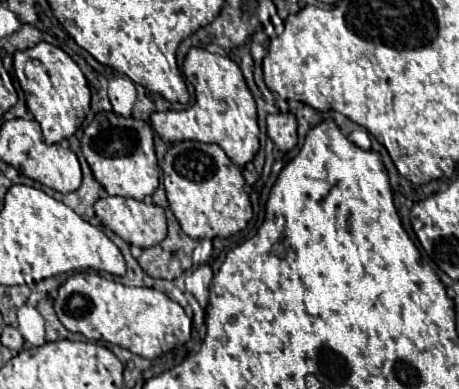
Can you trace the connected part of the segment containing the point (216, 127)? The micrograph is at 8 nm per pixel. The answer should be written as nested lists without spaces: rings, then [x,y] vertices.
[[[191,48],[185,56],[182,71],[187,82],[195,86],[195,104],[189,110],[153,112],[151,124],[155,132],[165,142],[197,140],[219,144],[225,154],[243,168],[259,150],[259,126],[255,100],[239,66],[227,56],[211,54],[205,48]]]

